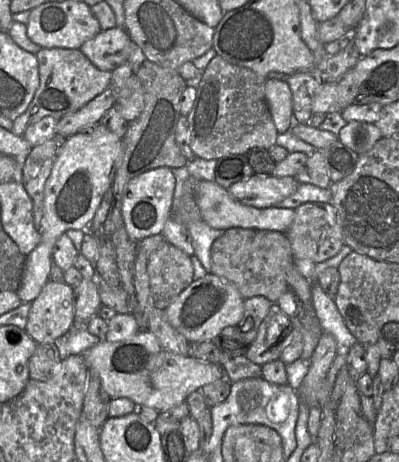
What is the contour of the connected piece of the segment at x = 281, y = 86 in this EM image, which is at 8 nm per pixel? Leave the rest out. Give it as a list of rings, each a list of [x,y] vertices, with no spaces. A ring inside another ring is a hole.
[[[267,78],[265,97],[278,133],[285,133],[290,127],[293,114],[292,92],[289,85],[286,81]]]

